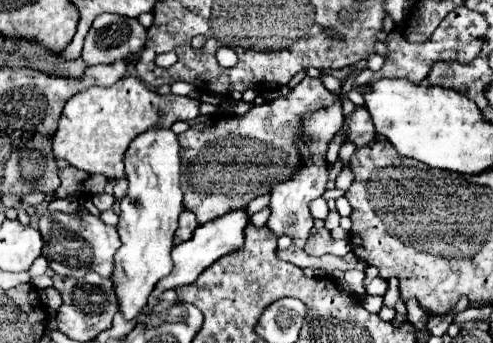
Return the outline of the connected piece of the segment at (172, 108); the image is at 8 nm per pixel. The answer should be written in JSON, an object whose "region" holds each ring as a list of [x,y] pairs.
{"region":[[[125,76],[109,88],[85,88],[71,96],[59,120],[59,130],[53,136],[53,156],[65,158],[71,166],[87,174],[103,174],[116,178],[114,197],[121,199],[127,193],[128,182],[123,177],[123,156],[133,138],[149,128],[171,128],[177,121],[189,122],[199,116],[199,102],[187,96],[167,94],[159,96],[145,88],[137,76]]]}

